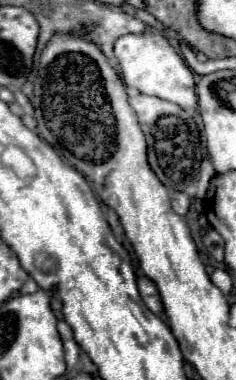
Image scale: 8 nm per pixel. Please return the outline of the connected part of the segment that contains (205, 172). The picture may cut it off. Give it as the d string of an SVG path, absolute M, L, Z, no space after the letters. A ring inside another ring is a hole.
M204 159L204 161L202 161L202 167L200 167L200 179L198 179L198 193L196 193L196 197L204 199L204 195L206 195L206 191L208 191L208 185L210 185L210 179L212 179L214 175L216 175L216 173L214 173L214 169L212 169L210 159Z

